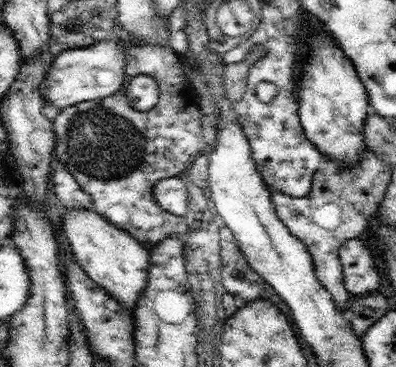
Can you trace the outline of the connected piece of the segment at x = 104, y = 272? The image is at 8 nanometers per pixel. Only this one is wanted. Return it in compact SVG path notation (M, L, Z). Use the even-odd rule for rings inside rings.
M67 209L63 214L62 233L67 236L74 260L98 286L107 290L126 310L134 313L136 301L147 285L147 269L149 269L149 252L127 230L123 230L99 215L95 209Z

